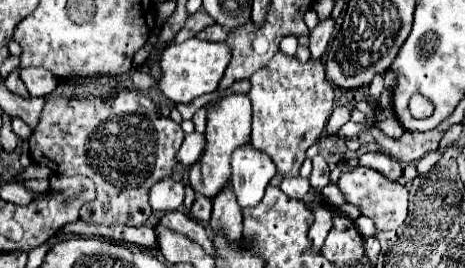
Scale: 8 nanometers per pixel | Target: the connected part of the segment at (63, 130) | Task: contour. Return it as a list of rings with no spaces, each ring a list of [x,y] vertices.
[[[118,91],[120,93],[106,97],[46,97],[40,121],[30,137],[30,155],[54,173],[92,177],[96,199],[82,205],[80,219],[138,227],[144,225],[152,213],[148,205],[150,187],[164,177],[172,177],[184,131],[170,117],[164,117],[140,91]]]

